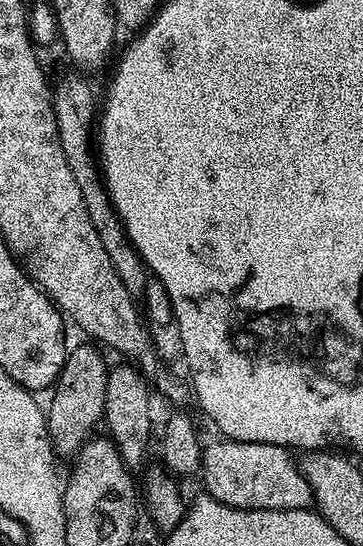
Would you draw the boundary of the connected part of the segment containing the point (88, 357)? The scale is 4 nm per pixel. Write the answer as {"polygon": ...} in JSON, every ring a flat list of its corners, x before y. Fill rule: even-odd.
{"polygon":[[79,345,74,350,72,348,66,356,57,383,51,389,53,402,47,405,49,440,58,458,76,458,86,441,94,436,93,428,102,424,109,372,108,363,106,365,102,355,91,345]]}

